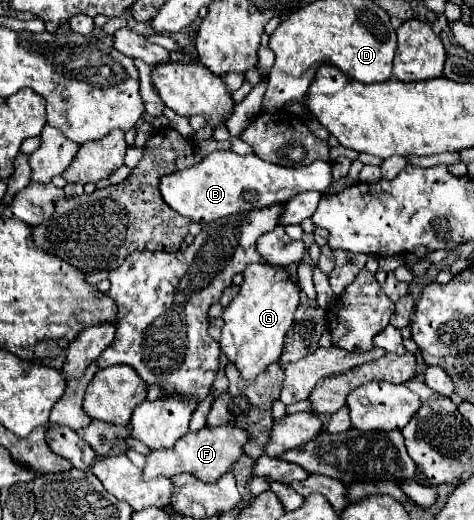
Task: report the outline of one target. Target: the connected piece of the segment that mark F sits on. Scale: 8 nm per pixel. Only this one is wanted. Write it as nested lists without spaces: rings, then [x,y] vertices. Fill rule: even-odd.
[[[204,426],[198,432],[188,432],[186,436],[182,436],[174,448],[164,448],[164,450],[152,450],[146,456],[146,466],[142,470],[144,480],[152,480],[158,476],[176,476],[180,472],[188,472],[194,474],[198,480],[202,478],[204,482],[214,482],[218,480],[222,474],[226,474],[232,464],[240,458],[240,454],[244,452],[242,446],[248,442],[248,436],[242,428],[234,428],[234,426],[218,426],[218,428],[210,428]]]

